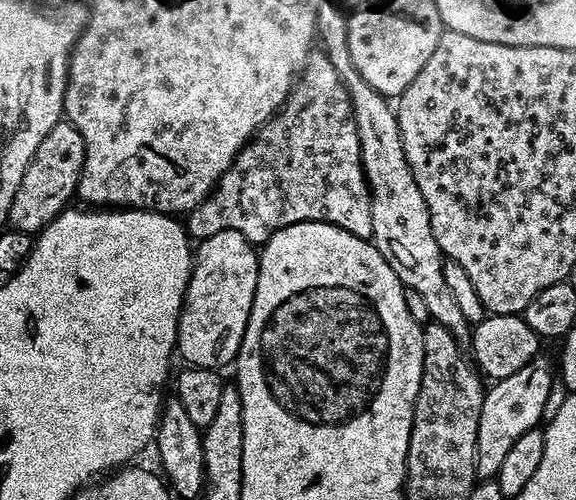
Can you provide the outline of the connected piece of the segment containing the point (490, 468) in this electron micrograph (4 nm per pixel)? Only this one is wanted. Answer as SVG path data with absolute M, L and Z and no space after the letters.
M540 355L525 363L521 371L505 375L505 379L494 382L484 392L481 423L477 423L476 478L494 479L497 471L501 471L501 463L505 460L505 454L512 449L514 441L544 420L548 412L547 400L551 397L551 373L553 377L552 358L550 361L546 355Z

